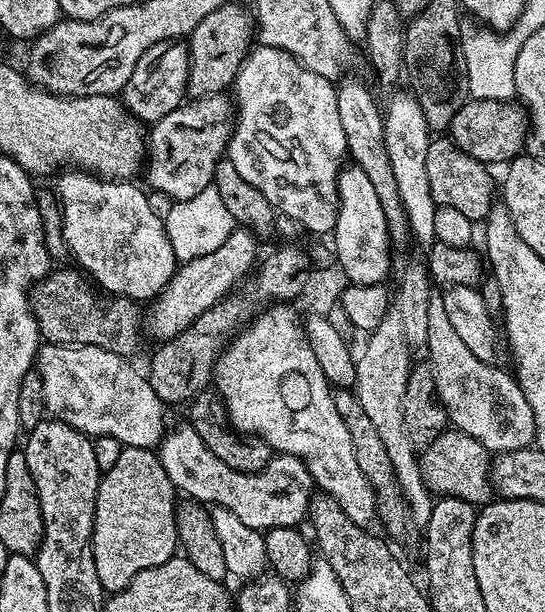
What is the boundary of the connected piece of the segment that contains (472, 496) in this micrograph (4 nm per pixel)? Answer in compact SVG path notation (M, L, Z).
M448 428L420 456L419 466L427 488L432 494L460 497L476 507L490 505L493 500L491 484L492 454L477 441L456 428Z

